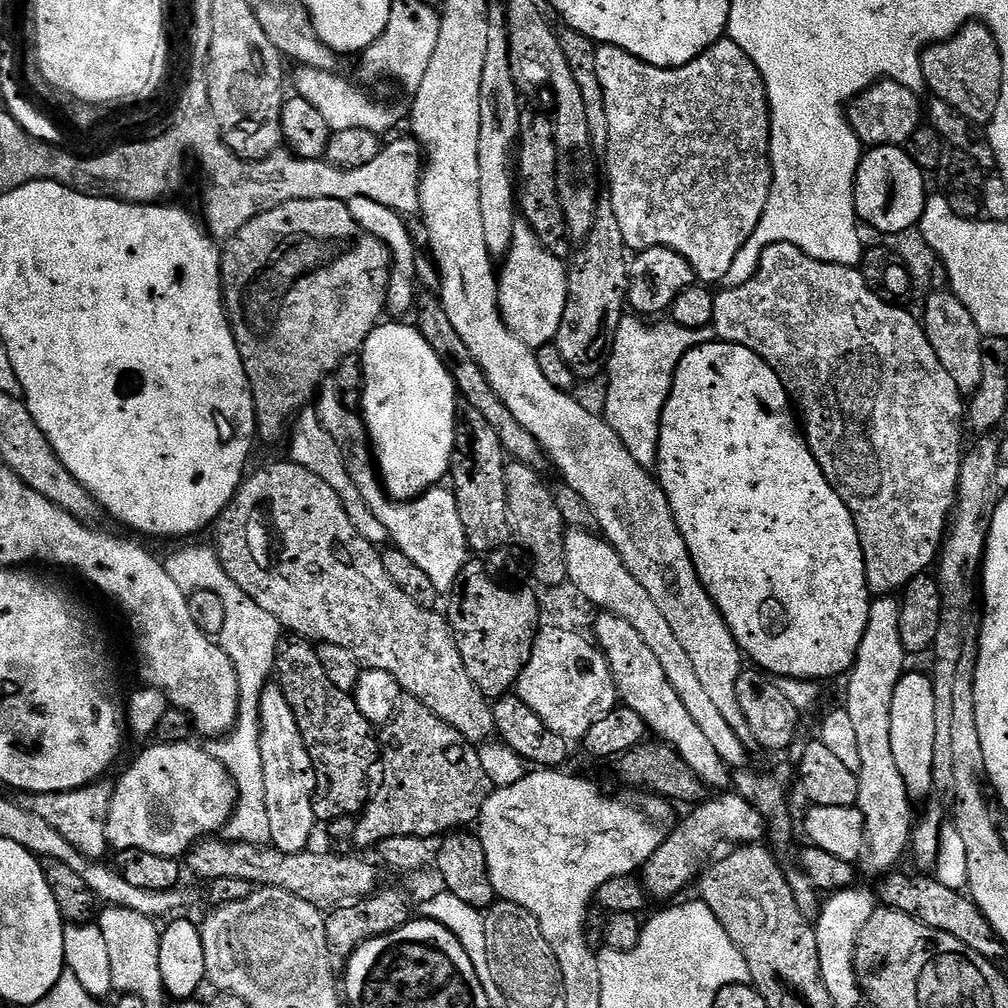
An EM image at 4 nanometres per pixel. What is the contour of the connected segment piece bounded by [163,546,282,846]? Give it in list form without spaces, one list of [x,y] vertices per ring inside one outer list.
[[[215,547],[186,548],[163,561],[166,574],[178,582],[185,594],[210,590],[222,598],[226,609],[226,623],[222,625],[218,643],[228,655],[238,674],[240,687],[240,709],[236,715],[236,726],[223,738],[217,739],[210,751],[225,768],[236,784],[236,809],[228,819],[222,836],[225,840],[241,840],[257,846],[271,845],[270,817],[266,814],[266,782],[262,778],[262,750],[260,749],[260,699],[262,690],[270,682],[276,666],[276,651],[282,635],[278,618],[262,610],[254,598],[250,598],[232,578],[220,561]]]

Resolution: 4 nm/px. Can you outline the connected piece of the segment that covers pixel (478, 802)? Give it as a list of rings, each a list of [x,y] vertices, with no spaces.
[[[404,698],[400,701],[400,707],[396,709],[391,720],[383,725],[378,732],[378,748],[382,753],[382,768],[384,764],[384,781],[380,784],[380,789],[375,789],[374,795],[369,799],[367,808],[364,809],[362,815],[356,820],[356,845],[357,849],[372,848],[375,849],[386,838],[394,838],[395,836],[422,836],[425,838],[443,837],[449,832],[467,829],[469,826],[475,825],[480,819],[480,811],[485,802],[488,801],[490,795],[490,785],[486,770],[482,770],[482,762],[477,745],[471,744],[466,738],[462,738],[462,734],[458,730],[454,730],[446,722],[442,722],[442,718],[438,718],[438,714],[434,714],[422,702],[411,698]]]

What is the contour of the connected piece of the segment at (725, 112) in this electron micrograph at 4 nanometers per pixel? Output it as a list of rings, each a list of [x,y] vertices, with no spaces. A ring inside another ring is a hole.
[[[721,38],[701,52],[689,64],[680,68],[656,68],[646,61],[639,60],[634,54],[614,45],[606,44],[597,47],[598,82],[602,82],[602,94],[606,98],[606,118],[610,122],[608,135],[608,172],[606,168],[606,192],[614,206],[614,214],[618,217],[618,226],[622,226],[624,245],[633,253],[645,252],[648,248],[672,248],[687,258],[692,266],[695,279],[701,285],[719,285],[730,274],[730,266],[734,266],[734,258],[738,258],[738,250],[754,234],[762,214],[766,210],[766,202],[770,191],[770,130],[772,115],[768,109],[768,95],[762,74],[758,74],[758,66],[750,62],[750,58],[734,41]]]

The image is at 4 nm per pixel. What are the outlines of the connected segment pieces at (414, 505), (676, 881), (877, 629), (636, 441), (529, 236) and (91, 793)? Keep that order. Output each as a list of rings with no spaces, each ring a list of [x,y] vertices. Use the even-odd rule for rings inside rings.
[[[325,379],[320,385],[314,407],[322,426],[326,426],[326,434],[330,434],[330,438],[334,438],[334,443],[338,445],[338,450],[342,450],[346,474],[350,474],[362,502],[370,506],[370,514],[374,514],[374,518],[378,518],[378,522],[386,526],[389,541],[430,577],[437,593],[451,593],[460,571],[470,560],[467,536],[464,533],[462,518],[459,517],[458,502],[453,489],[437,486],[429,488],[415,500],[393,500],[384,489],[384,482],[380,478],[372,451],[372,440],[368,436],[368,425],[357,409],[346,406],[335,379]]]
[[[716,794],[695,805],[692,812],[673,832],[658,846],[658,850],[644,864],[642,883],[644,891],[653,901],[668,900],[676,896],[688,883],[695,881],[703,873],[706,865],[713,859],[712,851],[719,844],[729,840],[729,845],[743,846],[759,844],[765,839],[766,829],[762,814],[746,802],[746,798],[735,794]],[[716,796],[716,797],[715,797]],[[712,856],[712,857],[711,857]]]
[[[895,595],[877,596],[870,606],[870,622],[866,626],[866,634],[862,634],[862,646],[858,646],[856,660],[852,663],[852,671],[847,673],[848,693],[842,700],[842,706],[850,714],[858,741],[858,798],[855,807],[859,808],[864,816],[864,829],[866,830],[866,855],[862,864],[872,872],[887,874],[897,867],[900,855],[905,855],[911,842],[914,825],[912,807],[914,801],[908,795],[906,782],[902,782],[902,773],[894,762],[894,749],[890,746],[890,706],[894,706],[894,686],[905,674],[904,656],[902,646],[902,630],[898,630],[900,621],[900,601]]]
[[[625,314],[620,320],[606,369],[608,397],[602,409],[604,421],[612,427],[614,434],[618,434],[618,438],[622,438],[622,446],[626,446],[636,461],[649,470],[656,468],[660,419],[672,389],[676,367],[690,349],[699,344],[711,344],[717,339],[716,329],[711,326],[690,330],[671,322],[652,323],[656,322],[645,322],[636,314]]]
[[[520,222],[516,225],[512,245],[502,264],[504,269],[499,269],[498,283],[500,317],[504,319],[504,325],[533,350],[553,343],[568,297],[568,268],[565,261],[549,252],[527,223]]]
[[[97,782],[88,784],[85,788],[75,788],[69,792],[38,792],[35,795],[28,794],[23,797],[24,807],[32,809],[38,818],[46,818],[70,846],[74,846],[83,856],[91,860],[100,860],[104,854],[109,853],[108,835],[106,826],[108,825],[108,815],[110,814],[110,802],[112,801],[111,783]]]

